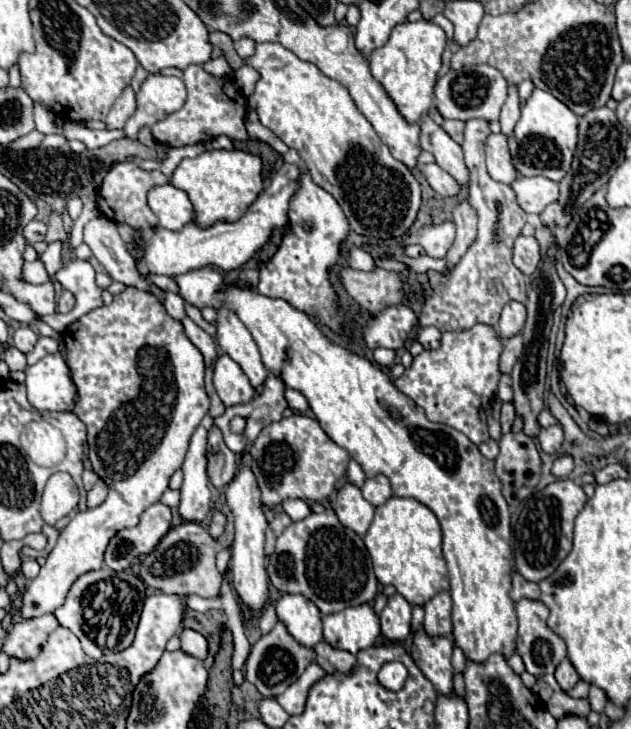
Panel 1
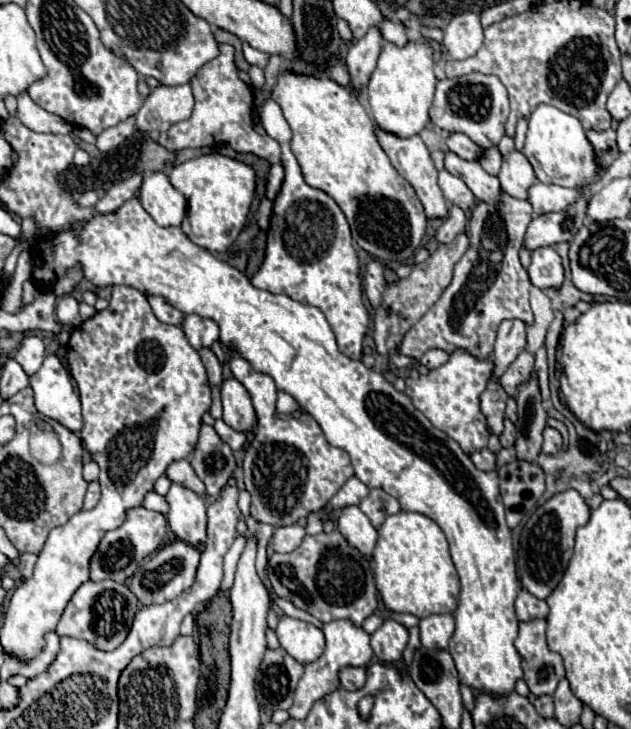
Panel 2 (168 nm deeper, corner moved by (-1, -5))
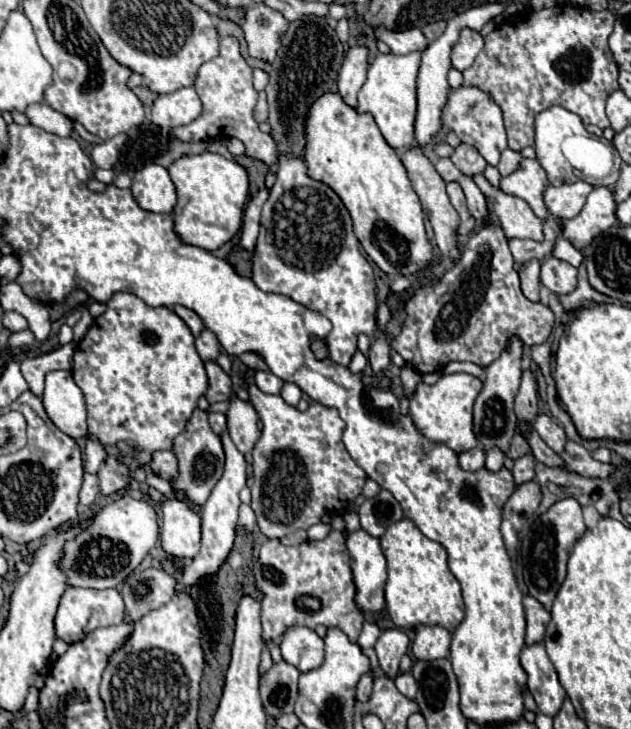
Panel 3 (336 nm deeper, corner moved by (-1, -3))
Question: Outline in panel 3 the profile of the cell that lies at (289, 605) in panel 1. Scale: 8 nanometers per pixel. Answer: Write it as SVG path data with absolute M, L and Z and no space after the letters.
M291 628L281 642L281 656L299 672L309 672L323 662L323 638L309 628Z

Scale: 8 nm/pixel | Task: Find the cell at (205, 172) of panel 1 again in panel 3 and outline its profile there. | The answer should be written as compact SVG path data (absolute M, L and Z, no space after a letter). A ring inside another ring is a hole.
M213 152L185 156L167 168L177 188L177 206L173 210L173 228L183 244L217 250L229 242L241 228L241 218L247 202L247 172L235 160L227 160ZM181 200L189 200L181 208Z

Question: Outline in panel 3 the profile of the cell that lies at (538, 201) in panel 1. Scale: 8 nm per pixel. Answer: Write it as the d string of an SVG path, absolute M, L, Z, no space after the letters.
M575 182L575 184L565 184L565 186L549 186L545 190L545 204L549 212L557 218L573 218L581 212L587 194L593 190L591 184L587 182Z

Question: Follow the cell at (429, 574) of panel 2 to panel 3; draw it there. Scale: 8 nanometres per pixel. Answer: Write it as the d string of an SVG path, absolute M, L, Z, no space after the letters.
M403 518L401 522L389 526L381 538L381 550L389 570L385 600L393 624L403 630L415 630L417 626L425 624L443 626L449 632L455 632L465 618L465 606L461 598L461 586L447 566L445 548L439 542L425 538L425 534L421 534L411 520Z

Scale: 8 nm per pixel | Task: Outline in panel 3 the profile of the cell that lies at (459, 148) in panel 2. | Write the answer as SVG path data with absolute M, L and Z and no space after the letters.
M459 144L451 156L451 162L465 174L465 176L475 176L475 174L483 174L487 162L485 158L481 158L481 154L477 154L477 150L469 144Z

